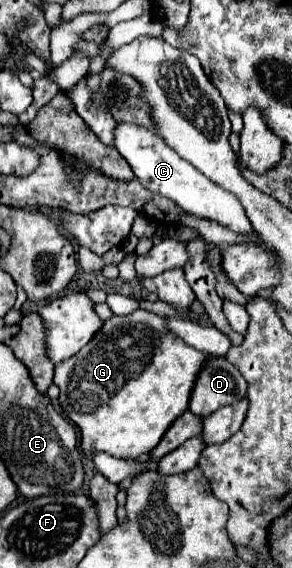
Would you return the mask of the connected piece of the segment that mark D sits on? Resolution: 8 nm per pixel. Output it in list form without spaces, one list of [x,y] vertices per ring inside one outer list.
[[[225,357],[211,359],[197,377],[189,411],[207,417],[225,405],[233,405],[247,395],[245,377]]]

